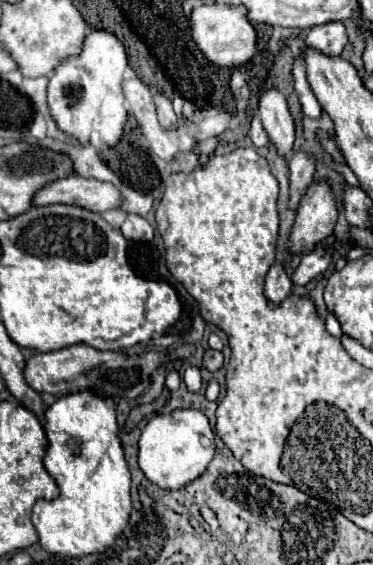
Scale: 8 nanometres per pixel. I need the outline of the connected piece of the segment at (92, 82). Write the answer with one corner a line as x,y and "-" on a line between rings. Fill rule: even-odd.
89,29
83,39
81,53
59,63
49,79
47,101
57,127
77,137
83,145
89,143
89,135
93,131
99,133
103,145
117,145
127,121
127,101
121,89
127,65
129,57
117,35
107,29

